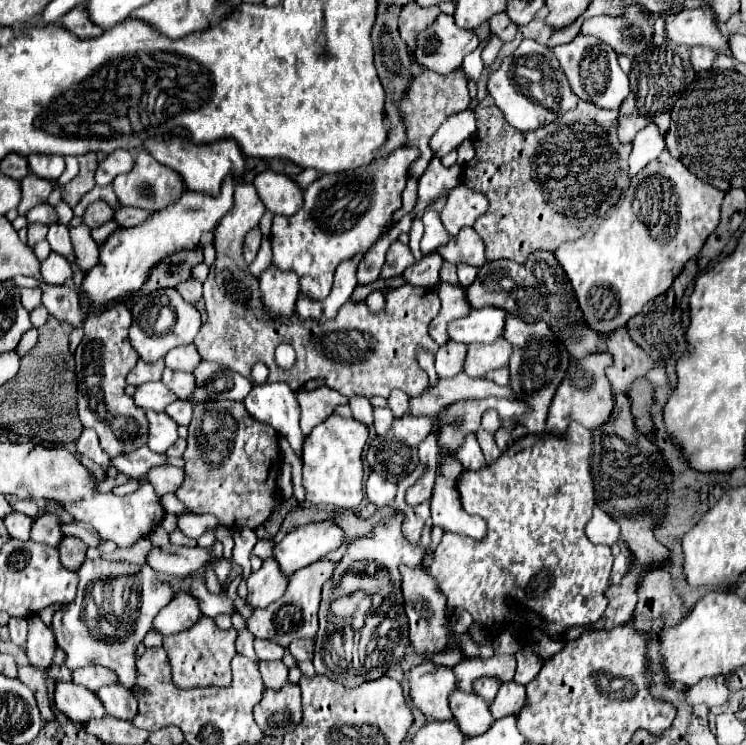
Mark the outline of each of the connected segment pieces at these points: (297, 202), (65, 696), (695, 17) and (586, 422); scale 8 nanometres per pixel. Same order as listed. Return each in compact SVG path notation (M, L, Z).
M275 171L259 173L255 179L255 187L265 207L275 215L291 217L303 205L301 187L281 173Z
M57 683L55 707L75 725L87 725L91 719L103 719L105 709L99 697L75 683Z
M709 7L685 9L675 17L667 17L667 37L689 49L711 47L717 55L727 53L729 37L721 33L715 13Z
M593 353L593 355L587 355L585 359L577 361L575 365L571 365L569 373L565 375L563 383L557 387L557 393L549 405L547 427L545 427L547 433L561 435L569 421L579 421L579 423L583 423L583 427L595 429L595 427L601 427L603 423L607 423L607 419L611 419L615 399L613 399L609 381L605 377L605 369L611 367L611 363L613 363L613 359L609 353Z

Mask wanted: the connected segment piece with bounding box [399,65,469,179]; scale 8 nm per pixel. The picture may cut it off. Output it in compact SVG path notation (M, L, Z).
M419 65L419 73L413 75L403 99L399 101L399 115L403 119L405 131L407 131L407 143L405 147L417 147L419 149L419 159L411 163L409 175L419 179L427 165L433 159L433 151L429 147L431 137L437 133L439 125L451 115L463 109L463 103L469 105L469 89L467 89L467 77L461 69L451 71L447 75L439 75L433 71L427 71L427 67Z

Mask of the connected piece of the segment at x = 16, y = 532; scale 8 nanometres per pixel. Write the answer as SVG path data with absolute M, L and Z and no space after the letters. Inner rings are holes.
M11 513L3 521L5 521L5 527L7 527L7 531L11 533L13 539L29 541L29 537L31 537L31 523L33 523L31 517L27 517L23 513Z

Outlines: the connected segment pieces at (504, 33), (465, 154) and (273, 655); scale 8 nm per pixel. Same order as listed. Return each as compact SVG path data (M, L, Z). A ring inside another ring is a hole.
M505 13L495 15L495 17L489 21L489 25L491 25L491 31L493 31L497 37L501 37L503 41L513 41L515 35L517 35L517 29L519 29Z
M471 139L463 141L463 143L457 147L457 153L459 153L459 159L457 159L457 163L459 163L459 165L465 165L469 159L473 159L473 157L475 157L473 141L471 141Z
M257 639L255 641L255 653L261 661L279 661L285 655L285 649L269 639Z

